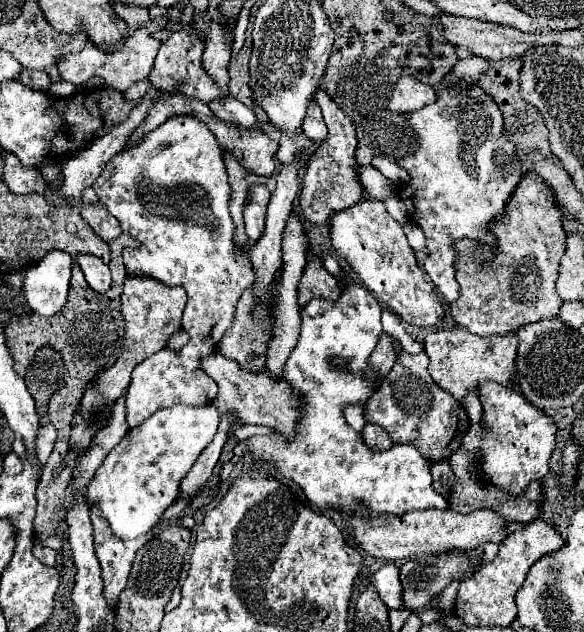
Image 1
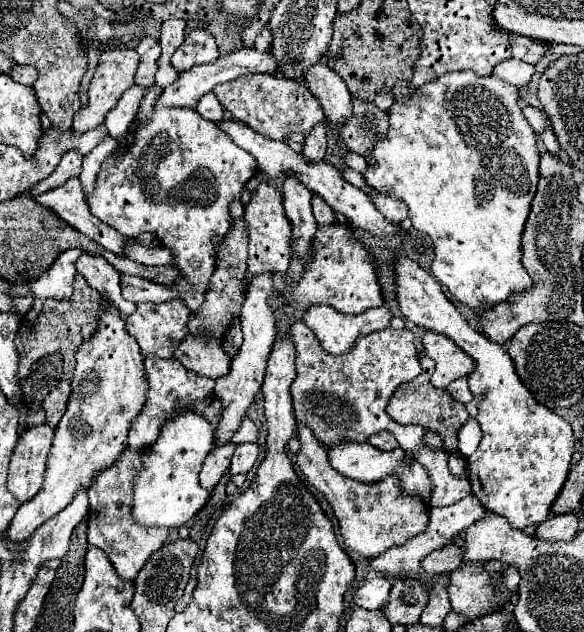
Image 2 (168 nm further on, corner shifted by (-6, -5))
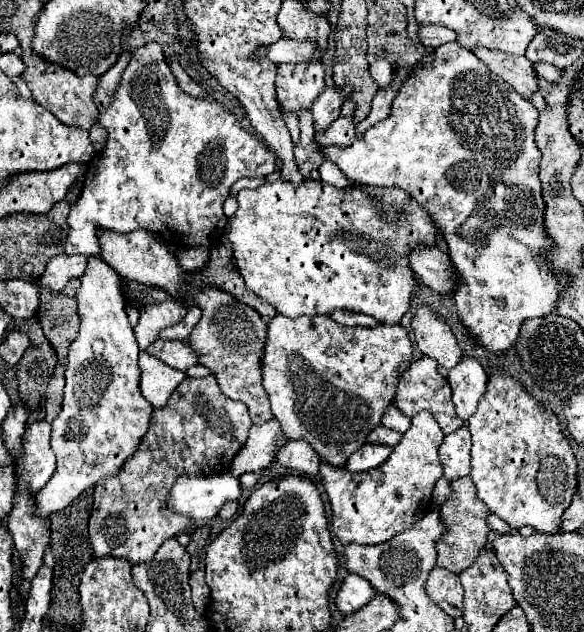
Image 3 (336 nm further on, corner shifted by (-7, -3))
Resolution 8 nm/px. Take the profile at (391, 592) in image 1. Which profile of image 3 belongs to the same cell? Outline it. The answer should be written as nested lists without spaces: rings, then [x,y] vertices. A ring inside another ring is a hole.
[[[351,573],[351,575],[345,577],[343,585],[339,587],[335,605],[337,605],[343,613],[355,613],[355,611],[359,611],[361,607],[365,607],[373,597],[375,597],[373,585],[371,585],[367,579],[357,577],[357,575]]]

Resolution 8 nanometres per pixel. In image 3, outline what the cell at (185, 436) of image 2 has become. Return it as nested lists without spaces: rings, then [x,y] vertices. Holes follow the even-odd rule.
[[[229,473],[223,475],[209,475],[209,479],[205,477],[189,477],[189,475],[179,475],[177,481],[173,483],[169,495],[167,495],[167,505],[173,513],[177,515],[185,515],[189,519],[211,519],[219,513],[219,509],[223,507],[225,501],[239,501],[241,499],[241,487],[239,487],[239,479],[233,479]]]

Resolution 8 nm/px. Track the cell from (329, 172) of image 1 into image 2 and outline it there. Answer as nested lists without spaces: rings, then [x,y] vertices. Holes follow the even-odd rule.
[[[326,55],[320,57],[316,65],[304,69],[304,83],[320,99],[326,117],[330,117],[336,129],[340,129],[340,125],[352,117],[350,91],[344,85],[342,77],[328,67]]]

